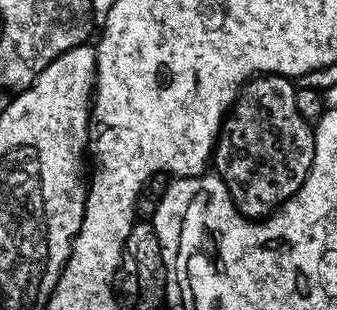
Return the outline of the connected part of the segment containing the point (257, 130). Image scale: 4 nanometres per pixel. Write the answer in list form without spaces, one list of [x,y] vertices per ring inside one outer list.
[[[260,75],[251,78],[242,89],[231,107],[213,154],[214,172],[220,174],[229,187],[231,202],[244,217],[262,219],[284,205],[301,187],[311,170],[315,154],[315,134],[312,126],[297,111],[296,86],[286,77]]]

